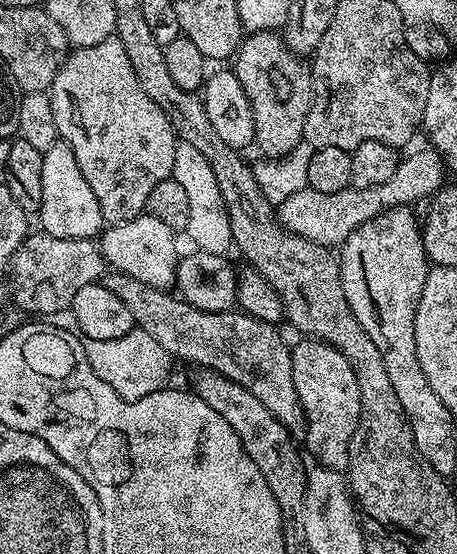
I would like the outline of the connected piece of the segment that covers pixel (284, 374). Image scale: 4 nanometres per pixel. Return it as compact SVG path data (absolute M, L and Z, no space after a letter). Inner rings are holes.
M107 272L102 280L110 293L115 293L129 307L136 327L150 334L169 356L188 361L193 366L212 370L226 376L262 401L266 409L280 421L293 436L301 436L305 429L305 413L298 401L294 385L291 348L286 345L275 324L252 318L241 311L198 310L172 293L154 289L142 281L120 272Z

